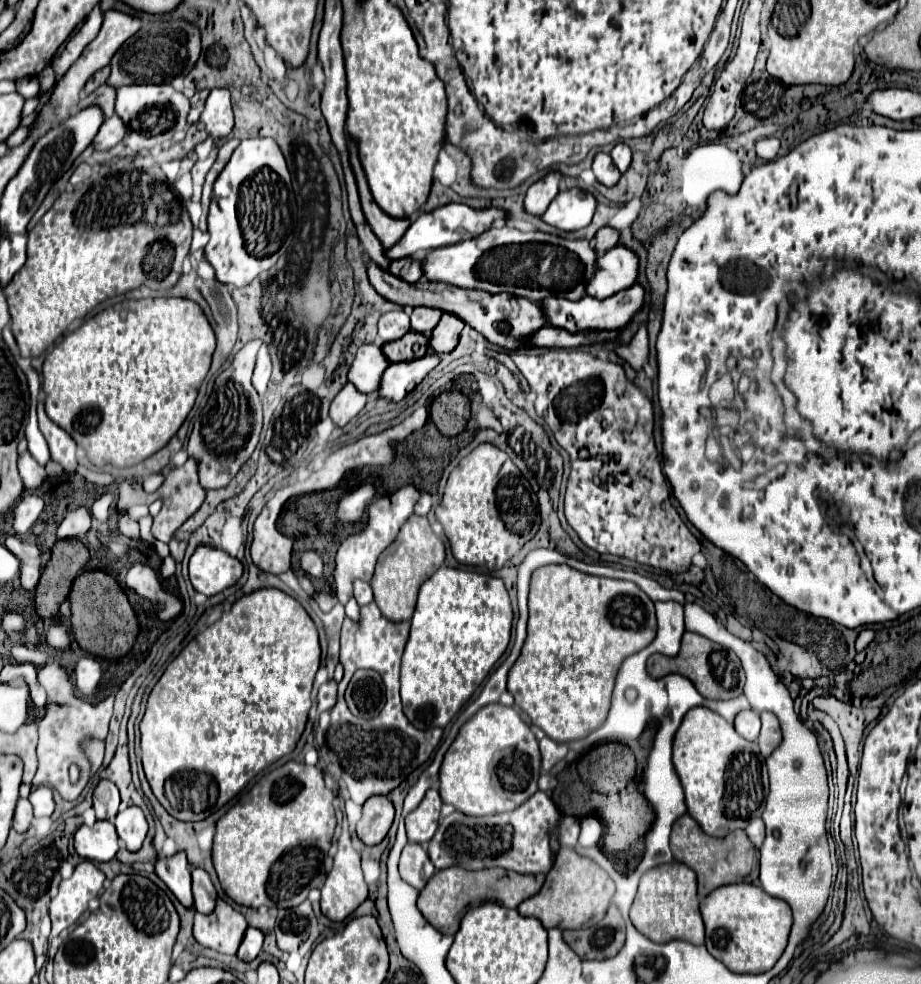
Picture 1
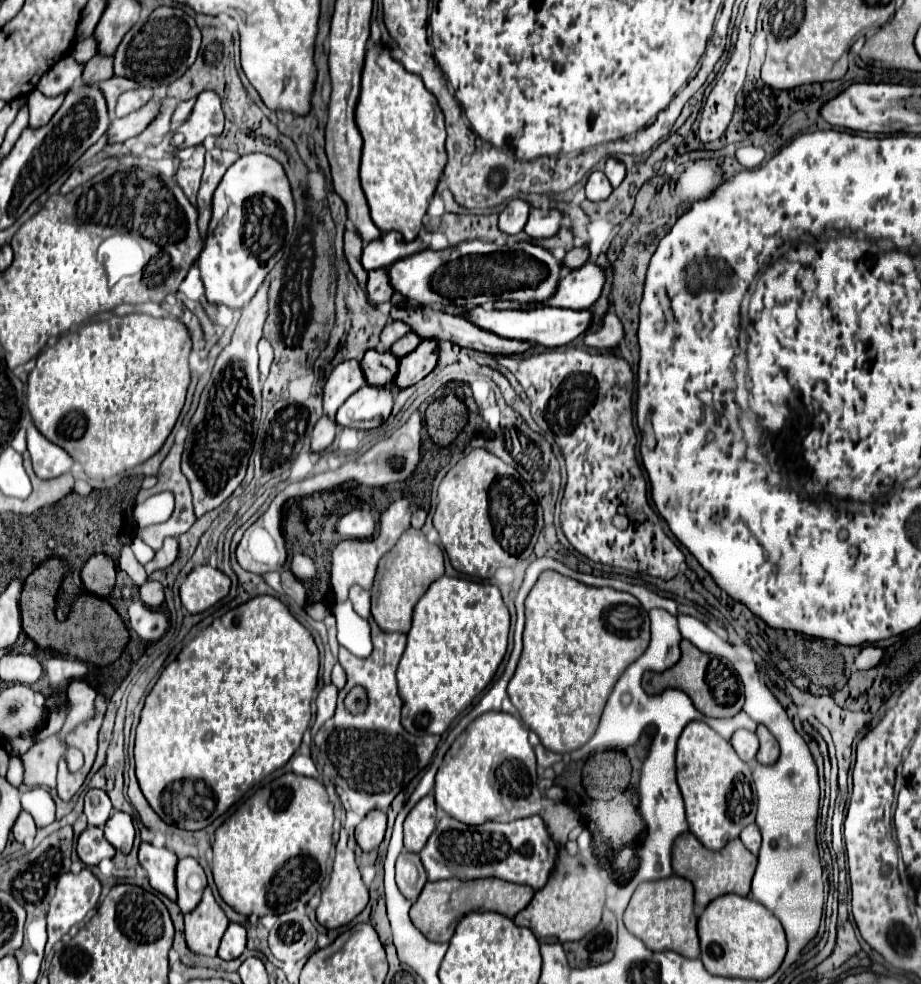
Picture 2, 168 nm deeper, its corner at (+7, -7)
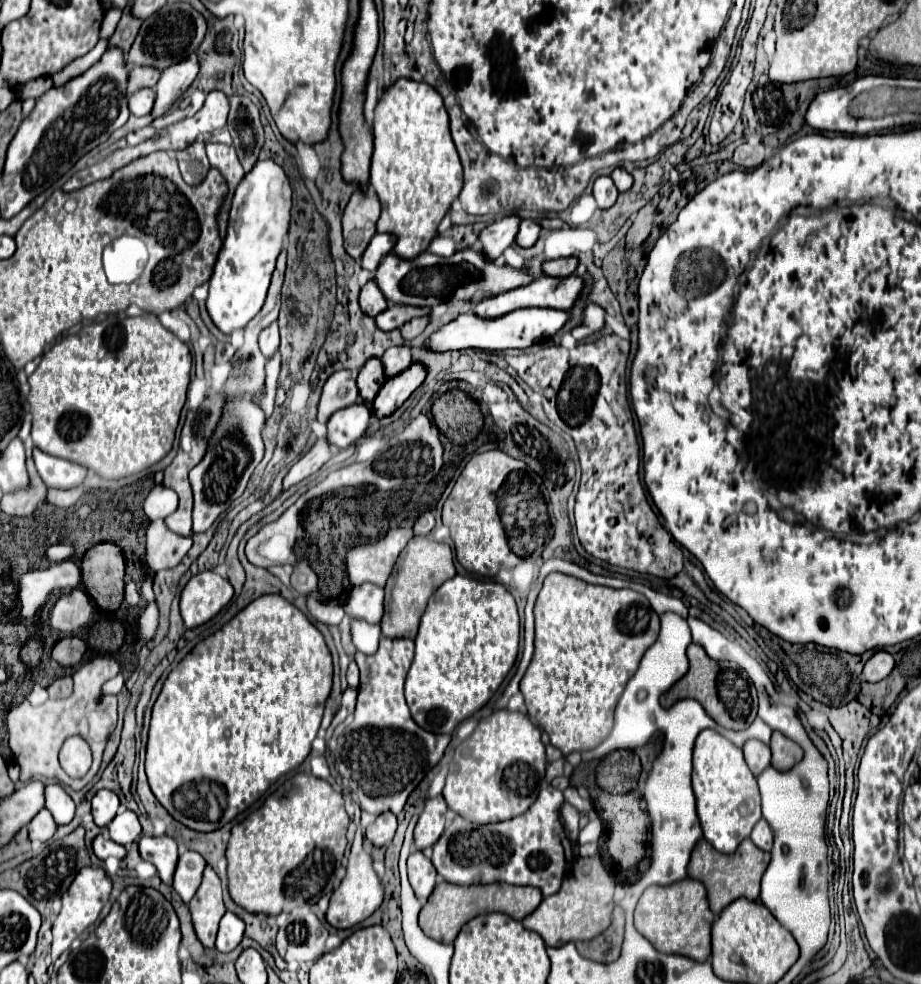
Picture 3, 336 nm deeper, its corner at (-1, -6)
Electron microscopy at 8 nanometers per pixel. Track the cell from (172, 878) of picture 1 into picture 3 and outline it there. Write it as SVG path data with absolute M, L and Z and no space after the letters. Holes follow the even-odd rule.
M168 835L162 837L142 837L138 841L140 857L150 861L164 883L172 883L172 875L178 863L178 847L176 841Z

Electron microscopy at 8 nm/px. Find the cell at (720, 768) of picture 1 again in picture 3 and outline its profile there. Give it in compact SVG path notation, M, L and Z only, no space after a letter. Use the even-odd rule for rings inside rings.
M702 731L694 747L692 785L698 819L706 841L720 853L734 853L740 841L750 835L752 827L762 817L756 777L750 775L742 749L734 747L716 731Z

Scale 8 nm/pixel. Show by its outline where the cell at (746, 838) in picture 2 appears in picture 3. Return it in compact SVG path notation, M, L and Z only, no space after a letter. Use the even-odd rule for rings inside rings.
M760 819L750 835L750 839L754 841L756 847L760 847L762 851L770 851L772 849L772 829L768 825L766 819Z

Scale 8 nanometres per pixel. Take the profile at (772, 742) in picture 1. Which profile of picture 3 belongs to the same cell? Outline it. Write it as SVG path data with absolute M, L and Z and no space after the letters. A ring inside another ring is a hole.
M778 731L772 733L770 749L772 749L772 767L776 771L790 771L804 757L802 747Z

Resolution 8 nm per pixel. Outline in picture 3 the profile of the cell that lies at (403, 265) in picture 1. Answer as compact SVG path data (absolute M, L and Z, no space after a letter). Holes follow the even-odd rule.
M368 281L362 291L360 291L360 297L358 297L358 303L360 303L360 309L364 315L368 317L376 317L378 313L382 313L388 303L384 299L384 295L378 291L378 285L374 281Z

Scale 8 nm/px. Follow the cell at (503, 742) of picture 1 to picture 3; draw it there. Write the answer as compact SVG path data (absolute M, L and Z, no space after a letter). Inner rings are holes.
M498 709L482 719L472 735L456 747L442 795L454 813L472 823L506 821L522 815L522 811L534 803L540 781L544 779L544 769L546 751L540 729L520 711Z

